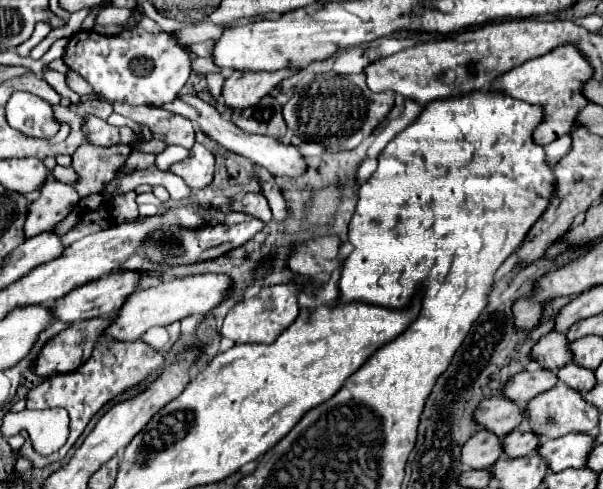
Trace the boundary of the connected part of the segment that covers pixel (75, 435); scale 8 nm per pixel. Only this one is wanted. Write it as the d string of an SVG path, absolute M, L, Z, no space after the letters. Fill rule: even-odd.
M100 338L100 342L96 342L92 356L74 372L68 374L56 374L52 378L46 378L42 384L34 386L28 392L26 398L26 408L30 410L38 410L38 408L66 408L68 416L70 416L70 436L66 440L66 444L49 456L42 456L30 444L30 436L22 430L20 434L26 438L24 446L20 448L20 453L28 460L34 468L44 468L48 464L54 464L58 460L62 460L66 456L66 452L74 446L74 442L80 438L80 434L84 432L86 424L90 422L90 418L106 404L110 402L114 396L122 394L128 386L140 384L144 382L150 372L156 374L162 368L162 354L154 348L150 348L144 342L116 342L110 338Z

